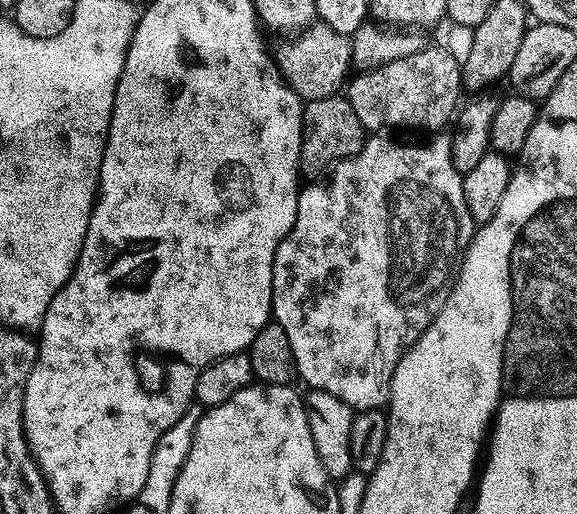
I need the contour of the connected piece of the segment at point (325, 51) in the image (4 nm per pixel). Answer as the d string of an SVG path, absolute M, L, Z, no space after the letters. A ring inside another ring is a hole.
M319 20L312 23L303 34L295 37L274 57L280 67L285 82L292 87L294 93L305 103L323 98L337 97L345 89L349 81L352 64L352 40L342 32L334 32L325 22Z

